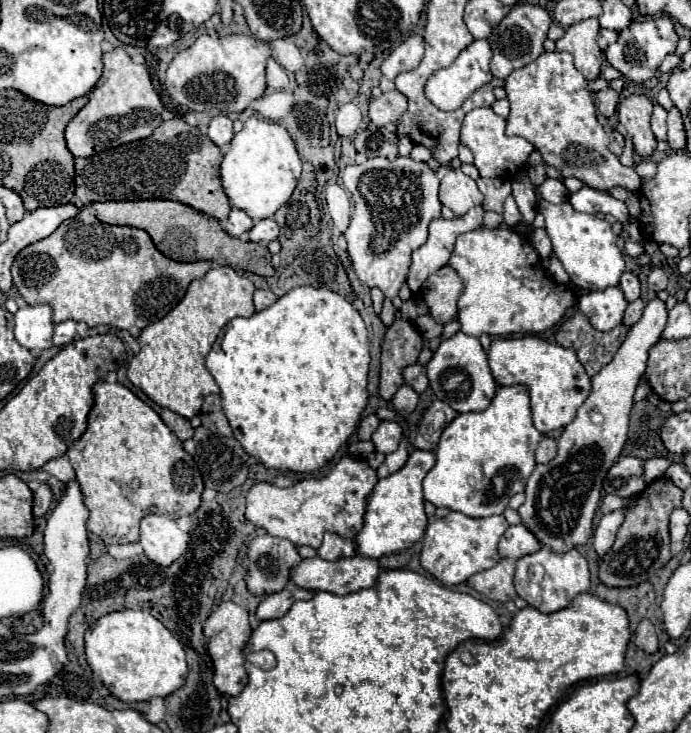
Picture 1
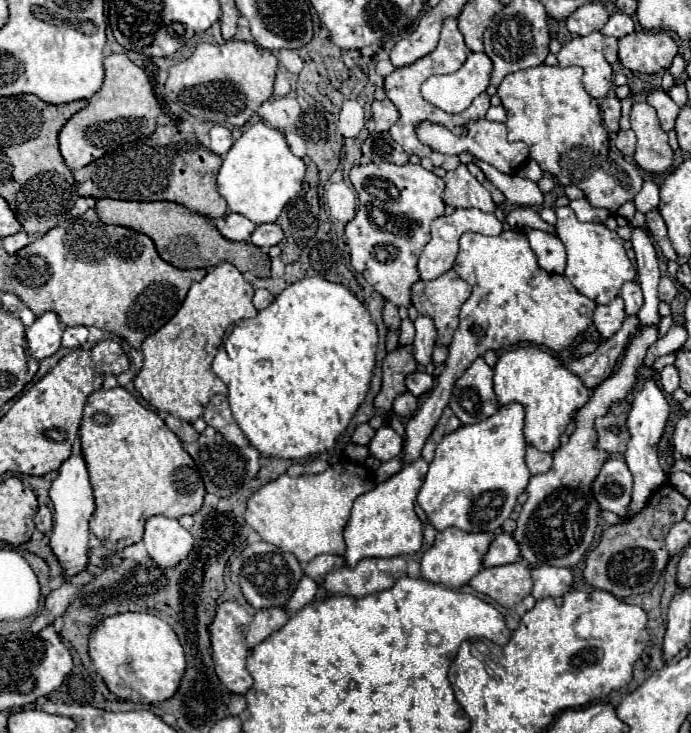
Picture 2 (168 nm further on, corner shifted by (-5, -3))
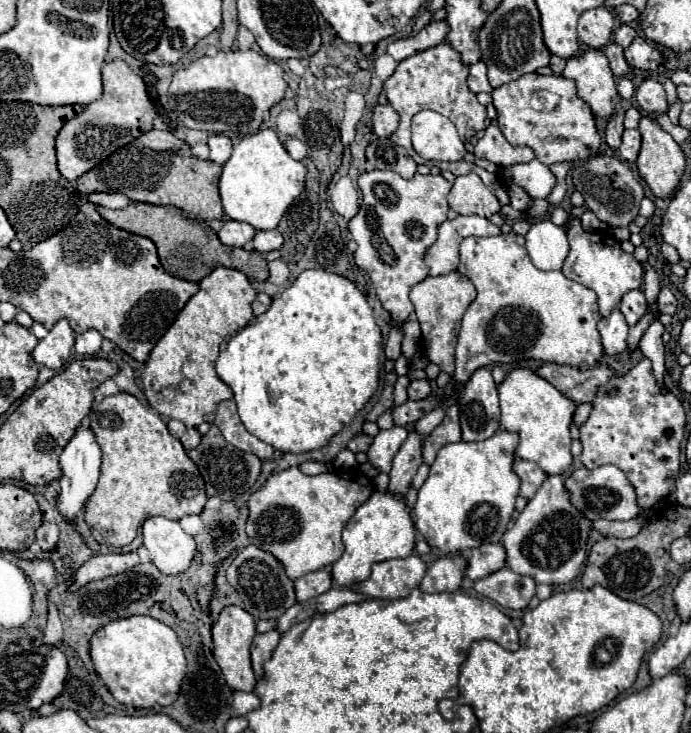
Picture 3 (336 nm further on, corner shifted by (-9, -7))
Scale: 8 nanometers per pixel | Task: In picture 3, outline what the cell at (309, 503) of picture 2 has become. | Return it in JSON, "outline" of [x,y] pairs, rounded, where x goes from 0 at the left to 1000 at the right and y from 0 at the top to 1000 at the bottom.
{"outline":[[[433,638],[395,644],[378,668],[360,679],[357,731],[372,748],[392,753],[421,791],[479,772],[496,756],[493,723],[514,696],[540,674],[537,658],[520,641],[444,649]]]}

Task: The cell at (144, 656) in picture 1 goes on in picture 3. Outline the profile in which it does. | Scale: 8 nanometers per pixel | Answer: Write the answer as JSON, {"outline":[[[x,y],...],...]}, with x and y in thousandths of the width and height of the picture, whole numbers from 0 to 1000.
{"outline":[[[187,840],[143,857],[132,870],[132,898],[137,917],[166,955],[195,966],[250,960],[259,950],[271,911],[268,889],[256,865],[219,840]]]}

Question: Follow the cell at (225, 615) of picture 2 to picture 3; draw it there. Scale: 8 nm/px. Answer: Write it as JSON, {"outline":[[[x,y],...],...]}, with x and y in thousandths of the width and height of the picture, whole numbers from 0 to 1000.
{"outline":[[[326,827],[317,838],[314,851],[308,854],[308,879],[311,879],[311,900],[326,922],[326,930],[337,941],[352,941],[352,944],[366,944],[372,928],[363,911],[363,873],[369,868],[369,846],[360,835],[355,835],[346,827]]]}

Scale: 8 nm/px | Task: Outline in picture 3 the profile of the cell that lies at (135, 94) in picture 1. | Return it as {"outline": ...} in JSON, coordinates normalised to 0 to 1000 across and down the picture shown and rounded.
{"outline":[[[164,82],[149,90],[149,131],[123,145],[123,150],[97,169],[82,183],[80,205],[82,205],[82,229],[94,246],[111,246],[117,237],[137,229],[146,218],[164,210],[169,202],[187,196],[201,188],[207,180],[221,175],[221,161],[227,158],[221,139],[213,131],[213,120],[204,104],[192,101],[192,95],[178,82]]]}

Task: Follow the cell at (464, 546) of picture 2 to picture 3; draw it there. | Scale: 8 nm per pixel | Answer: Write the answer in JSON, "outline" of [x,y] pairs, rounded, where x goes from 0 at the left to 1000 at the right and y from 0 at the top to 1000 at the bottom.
{"outline":[[[644,759],[630,764],[621,772],[606,802],[612,808],[661,808],[670,794],[673,769],[676,767],[667,759],[658,759],[658,761]]]}

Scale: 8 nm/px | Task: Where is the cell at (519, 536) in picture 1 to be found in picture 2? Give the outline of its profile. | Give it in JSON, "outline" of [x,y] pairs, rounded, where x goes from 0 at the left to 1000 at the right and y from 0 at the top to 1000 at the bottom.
{"outline":[[[728,726],[728,729],[722,729],[722,731],[711,739],[708,753],[702,756],[699,772],[702,772],[702,775],[708,775],[708,772],[728,772],[728,769],[751,767],[751,764],[754,764],[754,759],[751,759],[751,742],[745,742],[742,729]]]}

